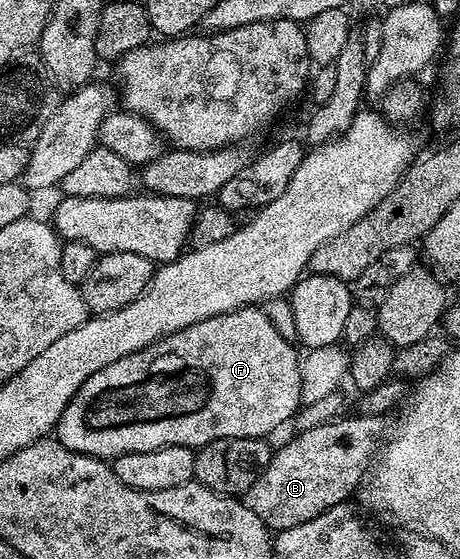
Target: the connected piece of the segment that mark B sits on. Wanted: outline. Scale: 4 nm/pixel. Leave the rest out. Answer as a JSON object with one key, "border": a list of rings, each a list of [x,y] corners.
{"border":[[[373,415],[352,417],[311,426],[272,453],[268,466],[241,498],[249,512],[261,516],[268,530],[297,528],[297,524],[305,524],[305,520],[313,520],[313,516],[348,501],[350,494],[364,485],[365,475],[384,441],[385,422]]]}

